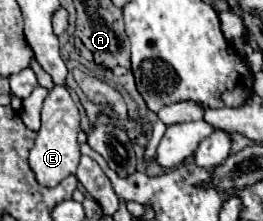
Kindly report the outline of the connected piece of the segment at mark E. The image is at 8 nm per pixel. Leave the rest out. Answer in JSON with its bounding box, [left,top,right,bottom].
[30,85,80,187]

